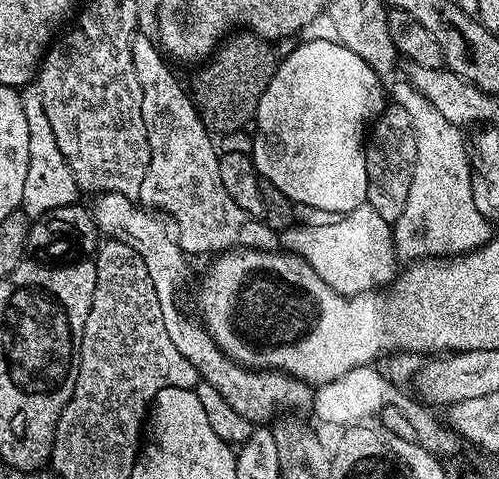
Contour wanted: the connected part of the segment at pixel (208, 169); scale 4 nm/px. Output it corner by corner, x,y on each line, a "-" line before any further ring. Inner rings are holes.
136,32
131,50
133,71
137,71
137,83
141,83
141,115
145,119
145,131
151,148
149,171
145,171
145,183
141,183
138,200
146,208
170,218
177,230
179,246
188,255
218,255
237,249
275,249
279,245
279,233
269,228
260,218
250,217
245,211
241,211
241,207
237,207
237,203
229,199
229,191
225,191
225,186
221,184
219,153
211,142
212,134
203,126
192,96
184,84
182,87
175,79
170,69
172,66
165,60
158,44
144,33

